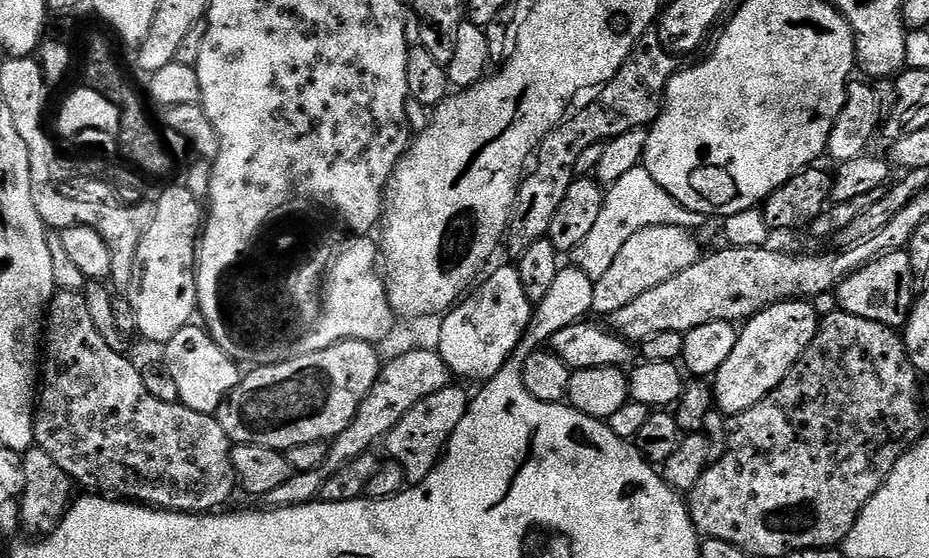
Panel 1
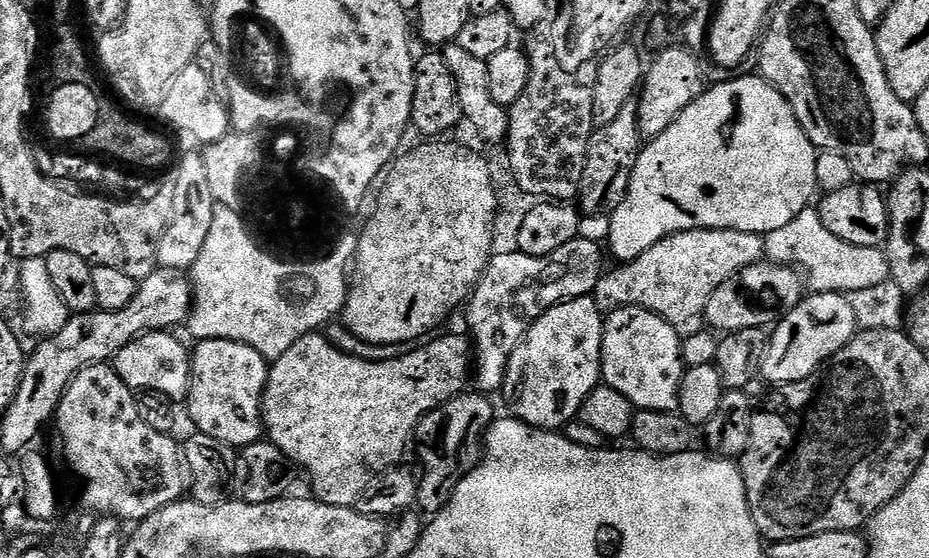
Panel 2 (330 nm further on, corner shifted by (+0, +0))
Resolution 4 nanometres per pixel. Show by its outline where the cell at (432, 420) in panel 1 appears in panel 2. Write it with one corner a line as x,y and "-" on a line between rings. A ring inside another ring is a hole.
465,390
427,417
423,425
424,433
422,428
419,436
421,435
421,442
429,448
429,458
440,463
440,472
419,473
419,488
415,503
425,513
441,512
447,506
452,491
460,485
462,473
479,464
484,433
488,431
488,426
494,419
492,404
488,400
491,399
479,391

